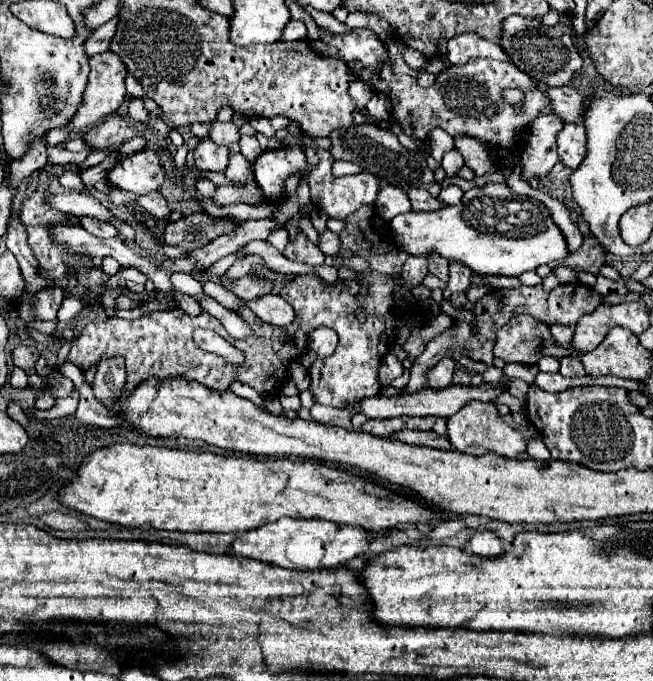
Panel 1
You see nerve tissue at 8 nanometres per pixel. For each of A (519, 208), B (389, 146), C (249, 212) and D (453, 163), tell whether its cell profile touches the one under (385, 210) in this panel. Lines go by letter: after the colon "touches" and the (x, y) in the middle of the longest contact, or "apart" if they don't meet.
A: touches (399, 215)
B: touches (395, 185)
C: apart
D: apart

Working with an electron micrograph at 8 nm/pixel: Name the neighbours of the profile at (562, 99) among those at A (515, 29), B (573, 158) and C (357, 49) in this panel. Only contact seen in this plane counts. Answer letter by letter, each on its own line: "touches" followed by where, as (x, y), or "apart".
A: touches (555, 86)
B: touches (573, 122)
C: touches (546, 99)

